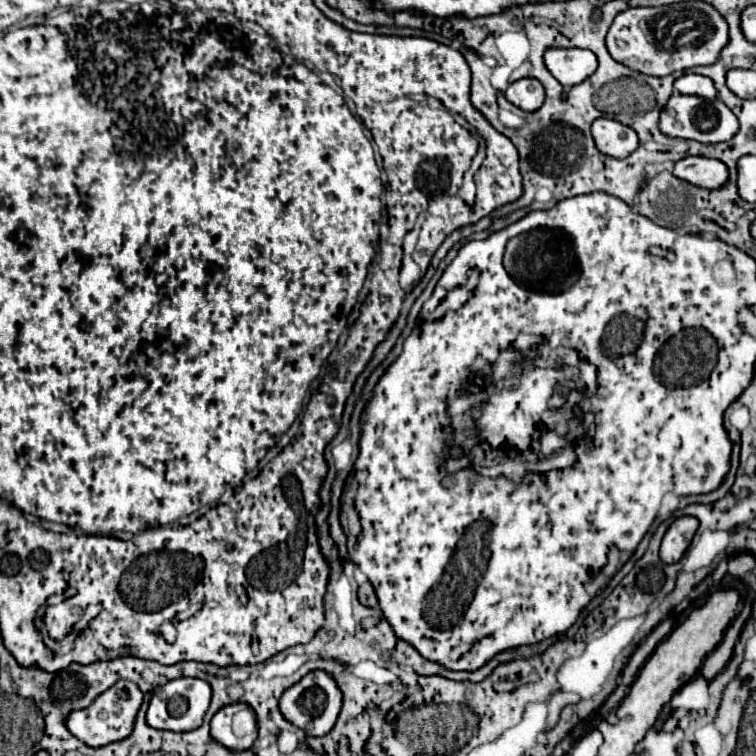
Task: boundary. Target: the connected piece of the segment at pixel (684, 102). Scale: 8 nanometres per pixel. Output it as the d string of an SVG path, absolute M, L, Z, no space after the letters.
M674 93L660 115L660 131L668 137L682 137L692 139L700 143L720 143L730 141L740 129L738 117L720 101L720 99L704 99L704 97L692 97L692 95L680 95Z

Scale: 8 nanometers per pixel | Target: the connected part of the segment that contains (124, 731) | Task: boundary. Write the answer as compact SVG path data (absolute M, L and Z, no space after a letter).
M118 681L108 691L104 691L90 707L86 707L82 711L72 711L66 725L68 725L70 733L74 737L78 737L82 743L86 743L88 747L104 747L108 743L122 741L134 729L134 719L136 719L140 705L142 705L142 697L144 695L136 683Z

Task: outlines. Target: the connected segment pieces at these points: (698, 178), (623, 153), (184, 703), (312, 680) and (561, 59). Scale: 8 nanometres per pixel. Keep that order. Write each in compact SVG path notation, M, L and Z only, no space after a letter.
M686 157L674 165L672 173L704 189L720 189L730 179L728 167L722 161L708 157Z
M596 119L592 123L592 135L598 151L616 159L624 159L638 149L636 131L616 119Z
M180 677L168 681L154 689L146 721L154 729L170 729L170 731L194 731L202 725L202 719L210 705L210 685L196 677Z
M324 671L308 673L296 685L288 687L280 697L280 713L284 715L284 719L290 721L292 725L300 727L304 733L308 733L312 737L322 737L334 727L334 723L340 715L340 705L342 705L340 689L338 689L336 681L332 681L332 677Z
M548 49L544 55L548 71L564 85L572 87L588 79L596 67L598 59L588 49Z

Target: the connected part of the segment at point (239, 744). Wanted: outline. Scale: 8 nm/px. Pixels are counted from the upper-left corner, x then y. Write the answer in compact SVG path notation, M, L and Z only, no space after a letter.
M236 703L236 705L226 705L222 707L214 717L212 717L212 729L210 729L210 735L216 743L228 747L230 751L234 753L240 753L240 751L246 751L254 745L258 733L248 733L248 735L236 735L234 729L232 729L232 717L242 711L242 709L248 709L246 703Z

